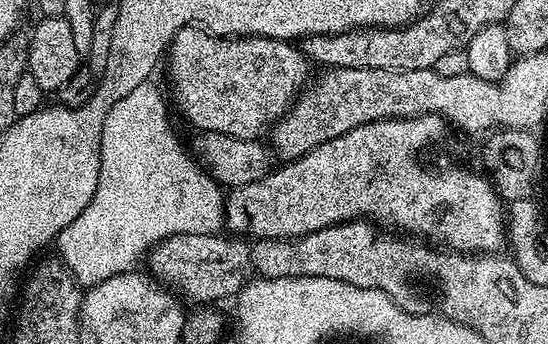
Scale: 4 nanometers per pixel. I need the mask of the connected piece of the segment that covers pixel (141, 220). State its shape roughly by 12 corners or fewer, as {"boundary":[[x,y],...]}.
{"boundary":[[153,81],[112,104],[57,257],[89,288],[223,229]]}

